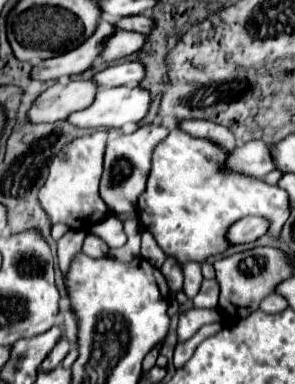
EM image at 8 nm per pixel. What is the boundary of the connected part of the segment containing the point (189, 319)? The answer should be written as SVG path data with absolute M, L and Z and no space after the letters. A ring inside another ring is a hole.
M187 309L185 313L181 313L179 317L179 339L189 339L199 327L207 325L207 323L217 323L221 319L221 311L219 309Z

